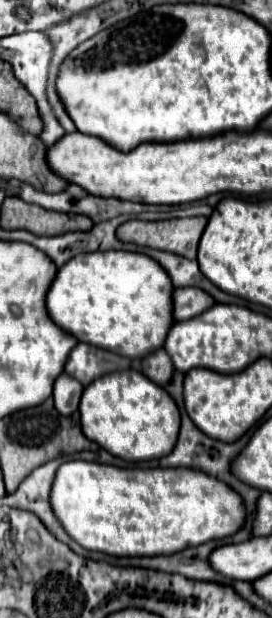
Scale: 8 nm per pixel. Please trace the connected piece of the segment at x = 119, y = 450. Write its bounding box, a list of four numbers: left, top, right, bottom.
[79,369,181,461]

